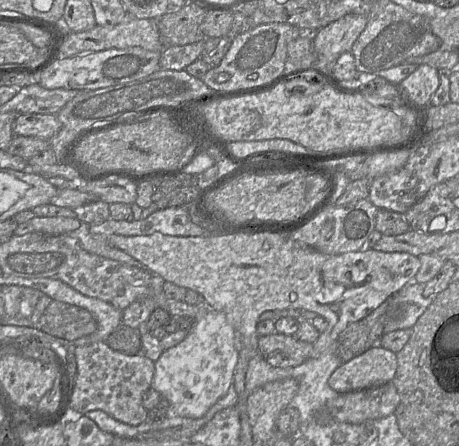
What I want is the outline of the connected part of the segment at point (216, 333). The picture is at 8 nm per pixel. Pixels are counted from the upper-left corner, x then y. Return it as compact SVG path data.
M211 309L194 322L181 343L164 350L155 362L152 388L169 401L175 414L192 419L203 417L233 385L238 363L234 339L234 329L226 316Z

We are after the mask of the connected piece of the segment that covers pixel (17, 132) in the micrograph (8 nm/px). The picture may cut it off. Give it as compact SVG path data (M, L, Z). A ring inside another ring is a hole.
M18 114L14 121L14 136L30 136L51 140L61 129L54 114Z

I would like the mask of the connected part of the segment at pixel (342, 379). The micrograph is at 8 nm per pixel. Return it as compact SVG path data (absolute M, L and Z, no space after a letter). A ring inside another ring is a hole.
M375 346L343 362L332 373L328 384L339 394L377 387L393 380L397 366L396 353Z

